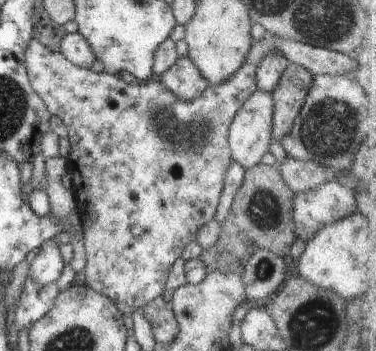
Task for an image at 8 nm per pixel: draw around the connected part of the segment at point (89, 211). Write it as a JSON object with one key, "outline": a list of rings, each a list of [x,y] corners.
{"outline":[[[266,33],[263,39],[253,42],[249,55],[246,57],[246,62],[234,76],[231,76],[229,80],[222,84],[209,86],[196,100],[185,103],[184,101],[179,101],[170,91],[167,91],[160,84],[158,77],[152,77],[147,81],[143,81],[142,84],[128,84],[119,77],[108,74],[98,67],[90,69],[77,67],[59,52],[50,52],[36,39],[31,40],[25,52],[26,68],[31,87],[45,104],[49,115],[59,117],[65,123],[65,126],[68,127],[69,131],[68,138],[71,151],[66,158],[66,168],[72,179],[72,192],[76,200],[76,208],[78,209],[77,219],[85,232],[84,241],[87,251],[87,265],[84,269],[85,276],[87,277],[85,278],[85,286],[107,296],[111,301],[117,300],[117,302],[123,302],[123,304],[127,304],[127,306],[135,309],[139,307],[144,308],[147,304],[153,303],[159,296],[167,296],[165,287],[173,264],[177,262],[177,259],[182,258],[185,247],[191,244],[191,242],[196,241],[197,232],[205,224],[215,219],[218,201],[224,188],[224,179],[229,166],[233,162],[228,144],[230,125],[237,112],[241,109],[241,106],[256,92],[256,69],[259,67],[261,60],[270,53],[281,54],[289,63],[300,65],[312,75],[341,75],[353,70],[353,68],[357,68],[357,62],[349,58],[349,56],[353,55],[345,55],[344,53],[331,51],[324,47],[313,46]]]}

